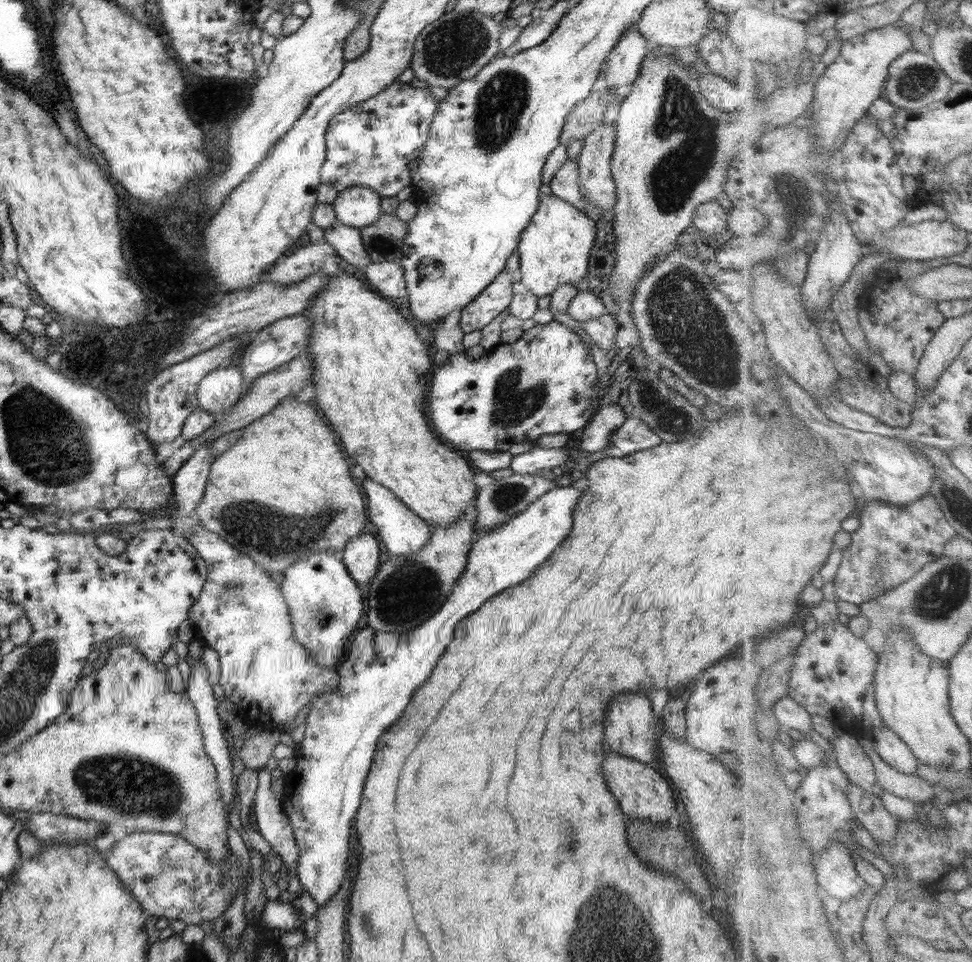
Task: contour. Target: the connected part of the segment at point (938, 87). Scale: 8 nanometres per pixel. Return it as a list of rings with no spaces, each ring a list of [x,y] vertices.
[[[912,49],[904,53],[891,66],[890,78],[887,81],[887,95],[890,102],[901,108],[923,110],[926,106],[945,100],[955,83],[932,53],[922,53],[922,51]]]

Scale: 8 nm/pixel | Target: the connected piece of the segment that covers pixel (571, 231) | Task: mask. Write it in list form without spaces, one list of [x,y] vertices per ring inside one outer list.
[[[553,194],[542,196],[530,224],[521,234],[516,250],[520,253],[521,284],[537,298],[552,295],[561,284],[576,285],[588,274],[591,248],[594,246],[596,237],[596,223],[586,213]]]

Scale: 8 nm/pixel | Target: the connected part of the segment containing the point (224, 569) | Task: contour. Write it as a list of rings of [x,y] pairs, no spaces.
[[[203,525],[194,529],[185,540],[197,550],[207,566],[204,588],[189,608],[188,619],[194,623],[197,637],[218,653],[221,668],[219,684],[222,690],[236,706],[237,716],[249,727],[284,733],[292,720],[300,714],[300,710],[308,706],[314,697],[337,689],[340,677],[336,667],[320,666],[311,653],[295,639],[289,606],[282,596],[279,583],[270,577],[267,570]]]

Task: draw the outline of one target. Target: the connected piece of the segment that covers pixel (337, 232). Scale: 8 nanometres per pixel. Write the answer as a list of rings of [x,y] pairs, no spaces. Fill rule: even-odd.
[[[340,222],[330,228],[324,229],[324,239],[328,241],[337,252],[337,255],[356,268],[365,269],[373,260],[365,249],[360,229],[346,226]]]

